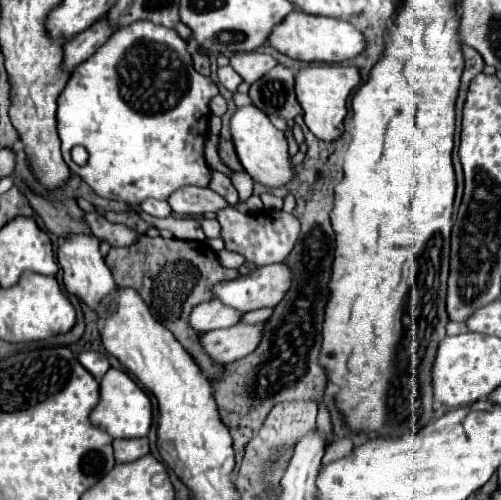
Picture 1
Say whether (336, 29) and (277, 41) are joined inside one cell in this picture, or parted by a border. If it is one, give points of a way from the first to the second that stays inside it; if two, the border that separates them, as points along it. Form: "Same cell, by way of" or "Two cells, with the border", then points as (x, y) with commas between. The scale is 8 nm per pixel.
Same cell, by way of (290, 43)

